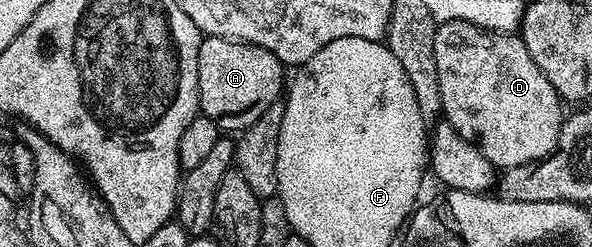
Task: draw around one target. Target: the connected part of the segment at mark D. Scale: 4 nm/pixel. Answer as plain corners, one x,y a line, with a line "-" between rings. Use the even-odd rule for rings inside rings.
465,20
438,24
435,30
435,67
439,70
439,94
444,119
460,136
467,138
498,170
511,166
536,164
551,155
557,147
563,119
561,96
547,82
547,76
535,66
520,35
508,32
488,32

